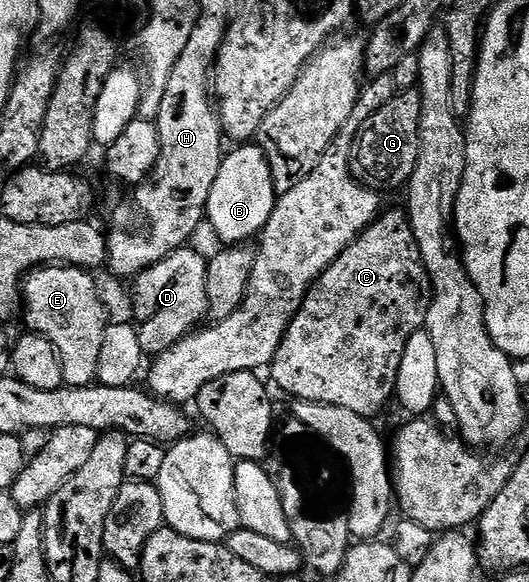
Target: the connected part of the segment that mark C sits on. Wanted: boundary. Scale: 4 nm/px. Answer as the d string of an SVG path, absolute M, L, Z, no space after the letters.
M401 208L388 209L379 212L376 220L320 274L306 292L302 308L294 316L294 322L268 369L275 383L284 392L291 393L291 398L344 407L348 411L356 411L356 415L374 419L397 394L404 347L408 347L408 339L412 339L412 335L423 332L432 294L430 272L422 262L409 216Z

